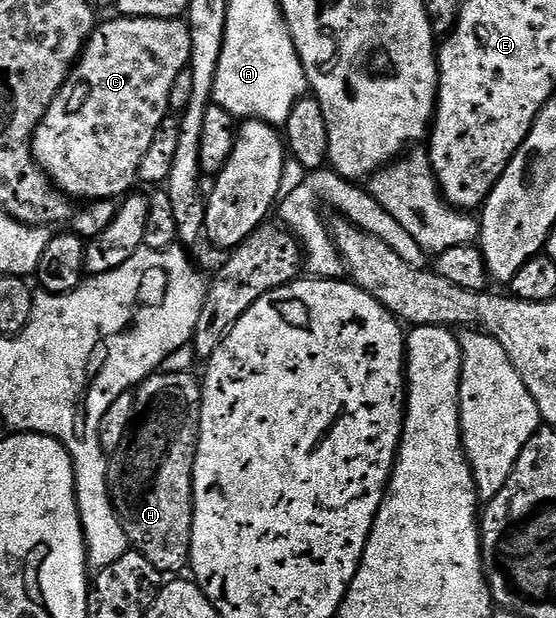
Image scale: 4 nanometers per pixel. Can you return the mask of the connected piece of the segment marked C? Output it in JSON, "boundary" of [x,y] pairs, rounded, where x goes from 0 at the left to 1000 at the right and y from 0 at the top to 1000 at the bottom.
{"boundary":[[[209,26],[169,47],[138,105],[106,142],[81,191],[63,207],[56,231],[58,261],[68,262],[95,299],[126,322],[210,324],[230,316],[250,294],[250,264],[286,201],[306,183],[304,157],[315,123],[340,105],[344,52],[326,29],[228,29]]]}

